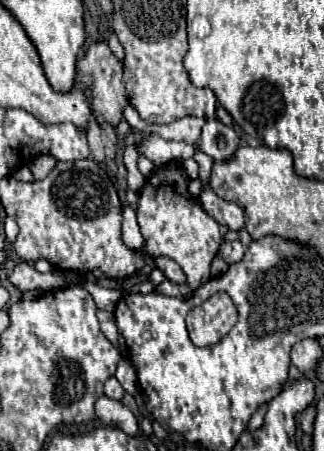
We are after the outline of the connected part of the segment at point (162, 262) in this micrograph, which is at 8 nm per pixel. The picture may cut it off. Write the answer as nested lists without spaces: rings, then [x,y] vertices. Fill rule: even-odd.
[[[158,256],[158,258],[154,258],[154,264],[156,264],[156,268],[160,268],[160,270],[164,272],[164,276],[166,276],[170,282],[176,282],[176,284],[184,284],[184,282],[186,282],[184,272],[180,270],[180,266],[178,266],[172,258]]]

